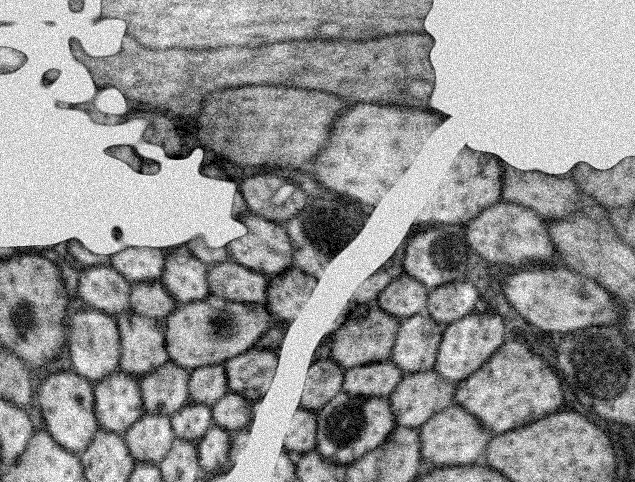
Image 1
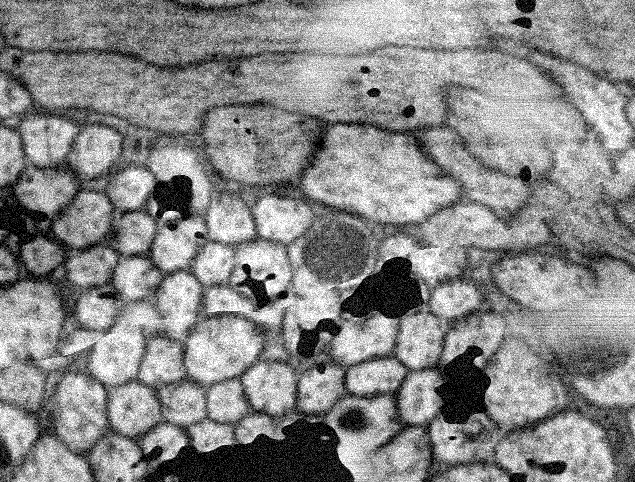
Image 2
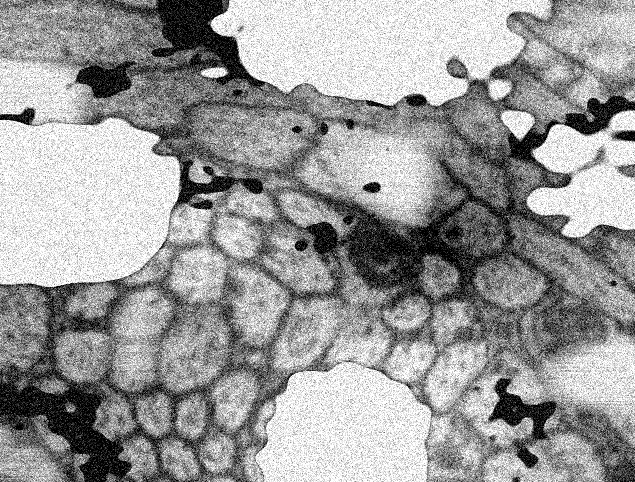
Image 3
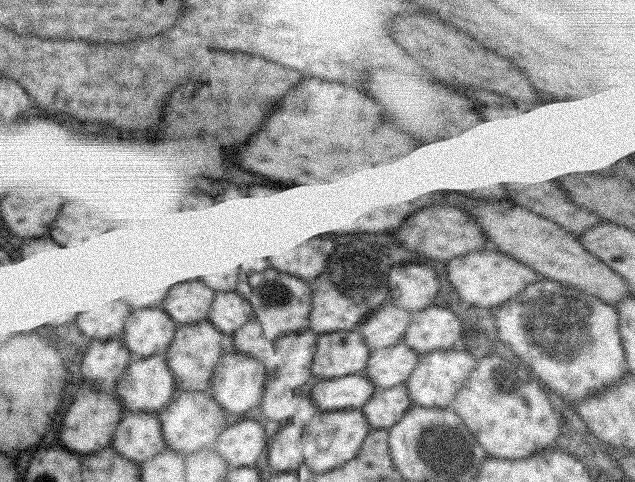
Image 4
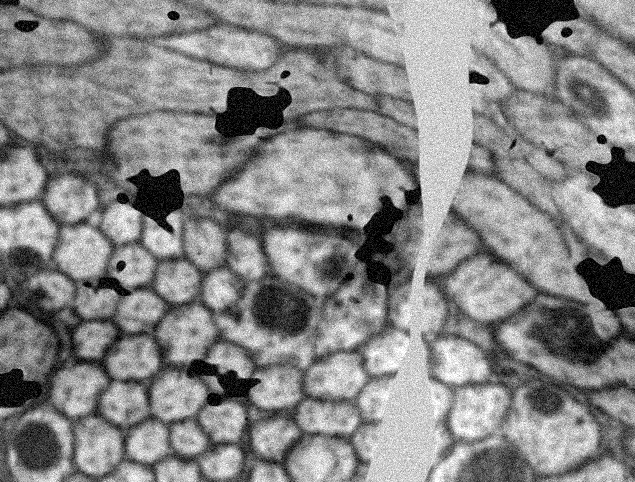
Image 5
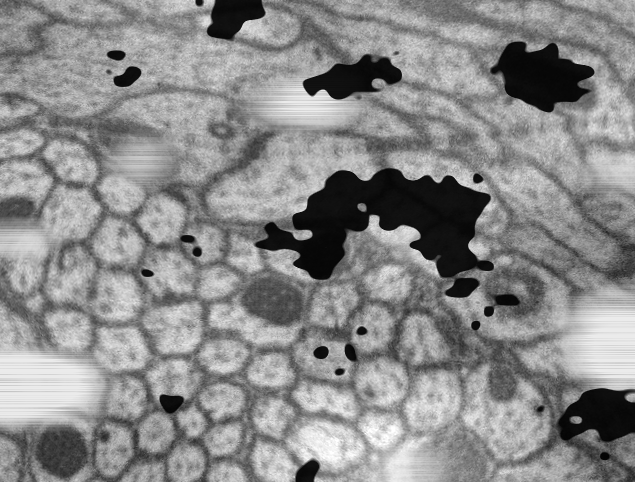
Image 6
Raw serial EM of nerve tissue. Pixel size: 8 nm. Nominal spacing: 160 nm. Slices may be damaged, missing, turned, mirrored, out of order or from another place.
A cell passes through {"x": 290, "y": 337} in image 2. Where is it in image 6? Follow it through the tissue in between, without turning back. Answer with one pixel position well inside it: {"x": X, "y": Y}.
{"x": 270, "y": 369}

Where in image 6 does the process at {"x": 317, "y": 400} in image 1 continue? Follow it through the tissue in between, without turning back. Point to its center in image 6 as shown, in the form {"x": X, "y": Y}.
{"x": 271, "y": 415}

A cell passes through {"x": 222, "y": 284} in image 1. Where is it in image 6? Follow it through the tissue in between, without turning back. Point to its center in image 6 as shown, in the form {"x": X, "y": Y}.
{"x": 220, "y": 355}

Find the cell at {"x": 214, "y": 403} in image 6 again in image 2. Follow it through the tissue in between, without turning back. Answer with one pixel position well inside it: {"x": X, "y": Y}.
{"x": 271, "y": 387}

